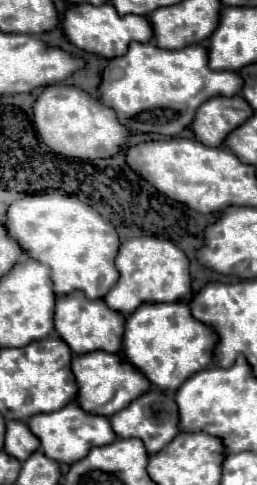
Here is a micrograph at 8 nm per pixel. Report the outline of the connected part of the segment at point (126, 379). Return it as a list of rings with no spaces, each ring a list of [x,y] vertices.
[[[91,351],[85,355],[77,355],[73,359],[73,373],[75,373],[77,385],[79,385],[77,403],[85,411],[105,415],[105,417],[111,417],[113,413],[125,409],[133,399],[141,397],[151,387],[149,379],[139,369],[135,369],[129,361],[125,361],[125,357],[121,353]]]

